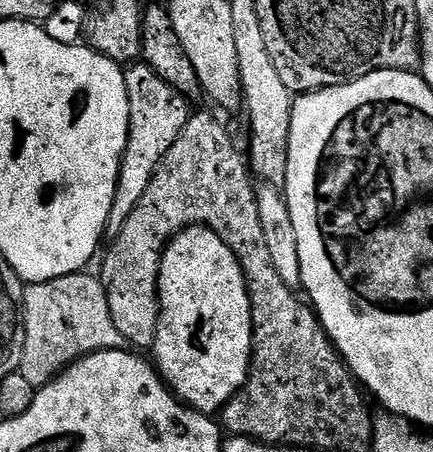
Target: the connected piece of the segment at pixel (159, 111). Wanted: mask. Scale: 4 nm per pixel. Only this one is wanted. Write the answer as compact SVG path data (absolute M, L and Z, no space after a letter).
M143 60L129 65L124 70L126 80L126 96L130 104L130 120L128 121L128 143L120 161L120 175L114 192L114 204L110 208L108 228L109 239L122 232L122 224L130 220L130 212L138 208L138 200L142 200L146 188L154 180L154 172L158 172L158 164L174 148L174 140L182 136L182 128L186 128L190 117L189 99L185 98L162 78L154 68L150 68Z

